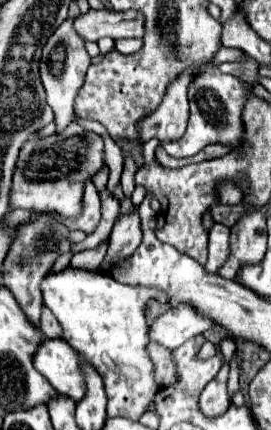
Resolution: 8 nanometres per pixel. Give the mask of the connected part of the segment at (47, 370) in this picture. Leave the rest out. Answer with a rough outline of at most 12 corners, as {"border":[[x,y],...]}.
{"border":[[44,339],[34,367],[74,401],[84,397],[78,355],[64,339]]}

